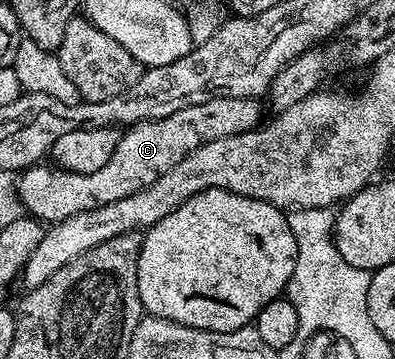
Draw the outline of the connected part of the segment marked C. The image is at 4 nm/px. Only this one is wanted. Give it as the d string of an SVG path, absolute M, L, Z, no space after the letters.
M213 98L204 100L204 104L180 108L180 112L172 112L172 116L137 122L123 133L116 152L112 152L112 160L97 172L81 174L60 170L53 164L39 164L21 171L16 178L18 200L29 217L43 224L63 222L68 216L104 208L104 204L116 204L116 200L124 200L124 196L132 196L132 192L140 192L160 180L172 164L180 164L180 160L196 152L196 148L224 136L255 129L263 121L261 105L256 98Z

